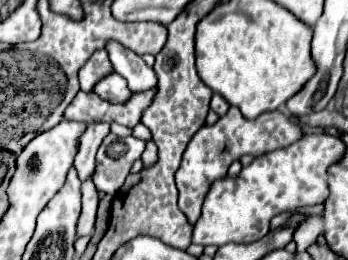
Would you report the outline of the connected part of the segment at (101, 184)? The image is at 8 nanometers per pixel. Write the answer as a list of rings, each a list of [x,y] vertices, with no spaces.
[[[108,134],[104,142],[98,148],[96,156],[96,174],[94,184],[104,194],[116,194],[118,188],[122,188],[130,166],[142,156],[144,152],[144,140],[138,140],[134,136],[118,138],[114,134]]]

